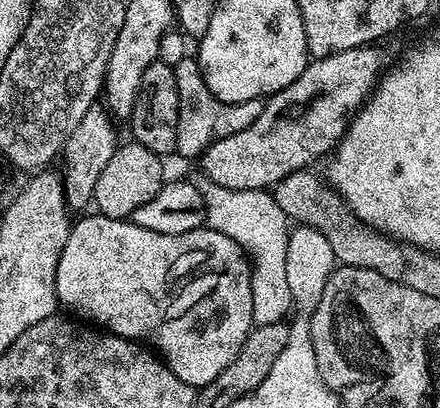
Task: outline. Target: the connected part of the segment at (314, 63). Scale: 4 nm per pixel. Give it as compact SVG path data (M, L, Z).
M370 45L343 49L339 53L331 53L322 59L313 57L306 63L303 73L291 81L283 89L268 96L263 102L263 113L247 125L247 129L239 129L239 133L231 133L231 137L223 137L215 141L200 156L199 164L205 170L205 179L210 183L227 189L251 189L264 191L276 187L277 182L296 171L304 171L314 166L320 155L326 156L336 148L337 143L345 135L349 121L357 114L357 110L365 104L365 100L373 93L378 79L386 70L387 62L381 56L380 46Z

